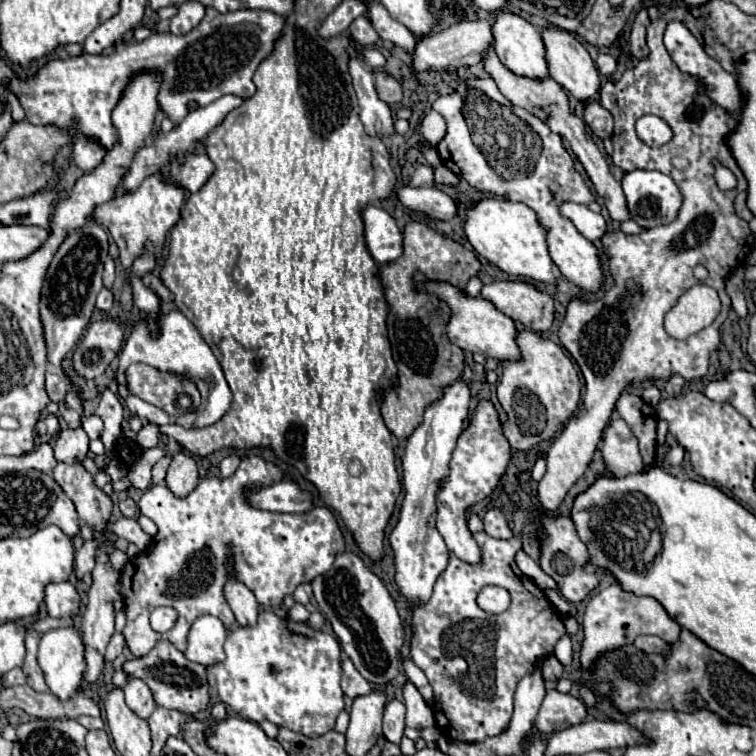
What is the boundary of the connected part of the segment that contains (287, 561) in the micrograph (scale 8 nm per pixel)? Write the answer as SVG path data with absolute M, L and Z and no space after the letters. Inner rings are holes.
M248 457L246 461L240 463L240 467L230 479L220 479L220 477L200 479L198 487L186 499L176 499L166 485L156 485L144 491L138 509L142 515L150 517L156 523L158 533L154 535L150 545L144 551L140 551L136 557L128 559L128 563L120 571L120 593L124 597L124 609L126 609L126 627L122 633L134 657L144 657L160 637L174 643L178 651L186 651L186 637L190 625L202 615L214 615L224 623L226 629L232 629L236 625L236 619L224 595L224 585L228 583L232 571L234 571L232 575L238 577L238 581L242 581L244 585L248 585L248 589L254 595L260 595L262 607L278 609L282 605L282 599L290 595L300 583L304 581L310 583L314 577L326 573L332 567L336 559L336 549L340 553L344 551L344 537L330 509L316 507L308 513L270 513L270 511L254 509L246 503L242 495L244 487L252 483L260 485L262 481L276 483L280 479L282 479L282 471L276 465L270 465L260 457ZM156 607L174 607L178 613L176 625L166 633L156 633L150 627L150 613Z

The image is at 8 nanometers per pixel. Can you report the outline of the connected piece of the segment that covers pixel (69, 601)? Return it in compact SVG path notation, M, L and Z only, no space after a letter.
M70 581L48 583L44 589L44 605L50 617L70 617L80 611L80 595Z

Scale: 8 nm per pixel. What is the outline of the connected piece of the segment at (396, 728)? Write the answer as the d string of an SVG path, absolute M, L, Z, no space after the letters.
M390 701L384 709L384 737L394 743L394 745L400 745L400 739L404 735L404 713L406 713L406 707L404 703L400 701Z

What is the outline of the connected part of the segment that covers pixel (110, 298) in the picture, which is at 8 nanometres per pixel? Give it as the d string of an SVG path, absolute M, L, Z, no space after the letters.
M102 289L100 293L98 293L98 301L96 301L96 307L98 309L102 309L102 311L110 311L112 309L112 305L114 305L114 293L110 291L110 289Z

